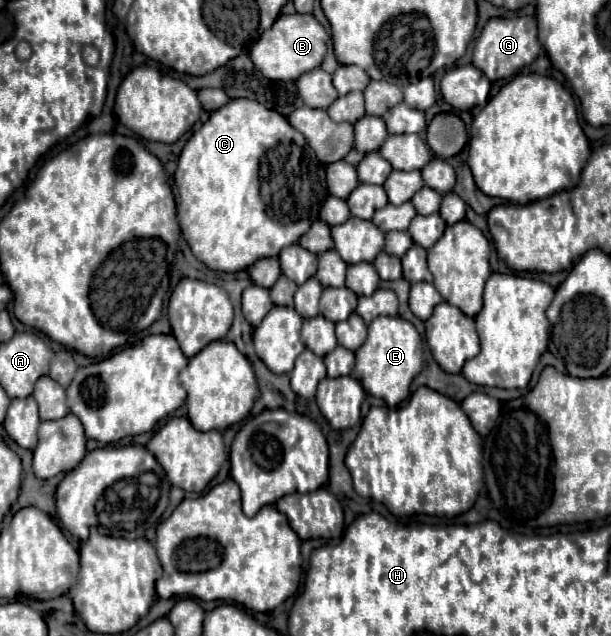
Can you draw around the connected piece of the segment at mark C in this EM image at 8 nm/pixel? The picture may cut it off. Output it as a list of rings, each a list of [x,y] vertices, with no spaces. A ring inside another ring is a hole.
[[[231,99],[225,107],[197,129],[183,147],[175,171],[179,193],[177,219],[193,255],[213,271],[241,271],[261,257],[277,257],[283,247],[297,239],[319,219],[321,205],[327,199],[325,171],[317,165],[305,137],[289,125],[275,109],[263,107],[251,99]]]

